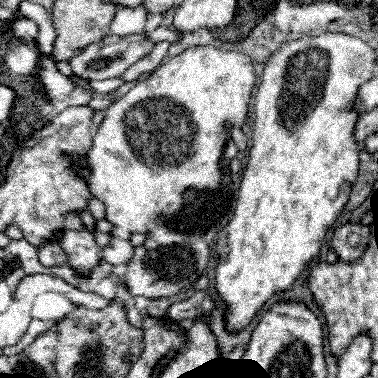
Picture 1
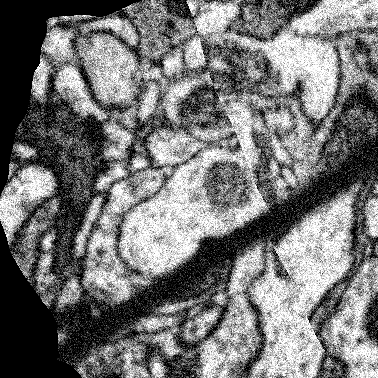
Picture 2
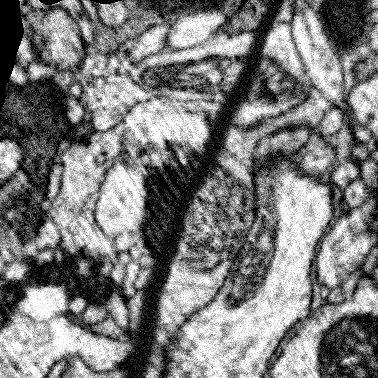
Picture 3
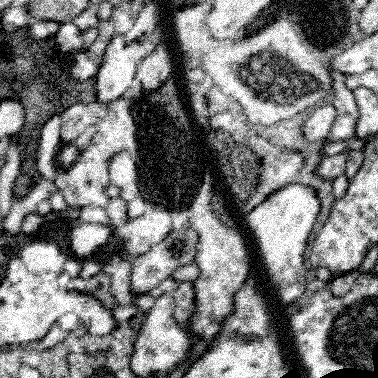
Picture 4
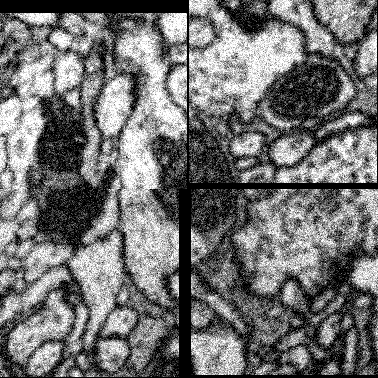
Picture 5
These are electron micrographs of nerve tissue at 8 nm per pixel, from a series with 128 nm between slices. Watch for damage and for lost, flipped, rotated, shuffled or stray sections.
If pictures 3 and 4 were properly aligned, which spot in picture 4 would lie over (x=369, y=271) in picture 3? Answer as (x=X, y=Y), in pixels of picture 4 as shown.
(x=377, y=250)

